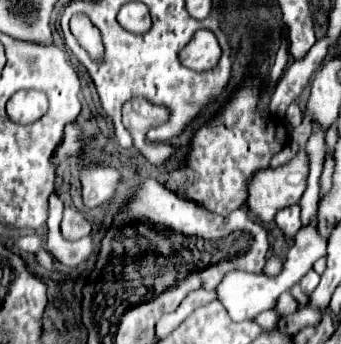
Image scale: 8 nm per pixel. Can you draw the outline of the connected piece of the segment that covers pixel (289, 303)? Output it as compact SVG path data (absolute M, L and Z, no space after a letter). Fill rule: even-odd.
M284 294L284 296L280 296L280 300L276 304L276 310L280 312L280 316L288 316L290 312L298 310L298 302L294 300L292 294Z

